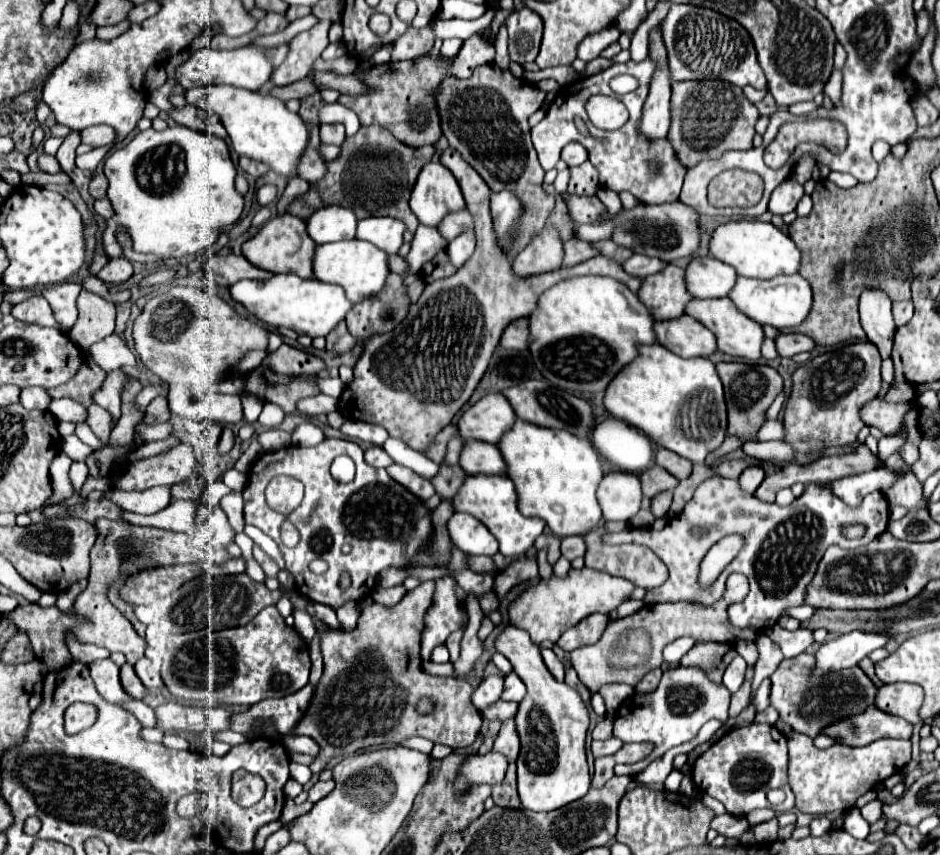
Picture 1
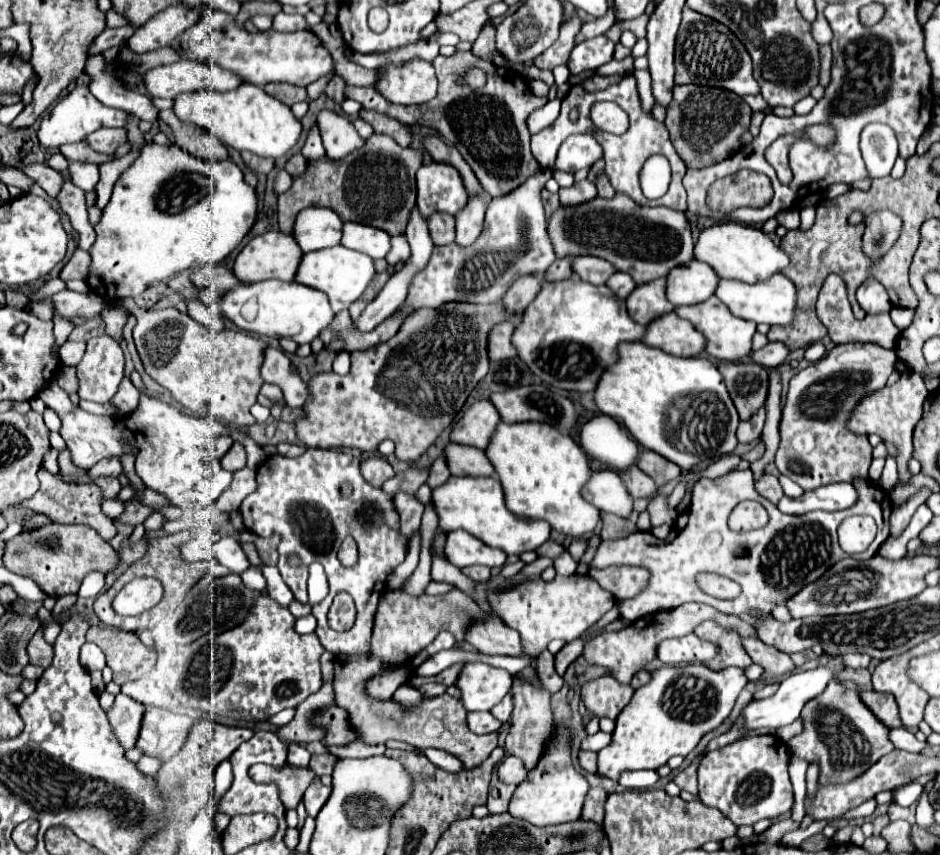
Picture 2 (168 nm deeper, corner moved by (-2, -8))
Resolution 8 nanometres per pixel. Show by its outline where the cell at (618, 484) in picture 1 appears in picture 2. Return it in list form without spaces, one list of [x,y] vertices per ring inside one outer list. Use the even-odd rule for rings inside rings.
[[[614,470],[594,472],[584,488],[584,496],[602,512],[610,512],[620,518],[630,518],[632,514],[634,500]]]

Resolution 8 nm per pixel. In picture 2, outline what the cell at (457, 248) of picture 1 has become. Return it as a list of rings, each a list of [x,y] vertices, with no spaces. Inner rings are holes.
[[[478,194],[468,200],[464,210],[456,214],[456,244],[466,248],[476,242],[478,234],[482,232],[484,212],[486,212],[488,198],[484,194]]]

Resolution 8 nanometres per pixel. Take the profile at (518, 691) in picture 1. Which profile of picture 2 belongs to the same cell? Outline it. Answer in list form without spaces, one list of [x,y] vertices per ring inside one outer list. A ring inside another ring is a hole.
[[[508,692],[508,694],[506,694],[506,698],[502,698],[502,702],[500,702],[498,706],[494,706],[492,714],[494,714],[498,720],[506,722],[506,720],[510,720],[512,708],[514,708],[514,700],[512,700],[512,692]]]

